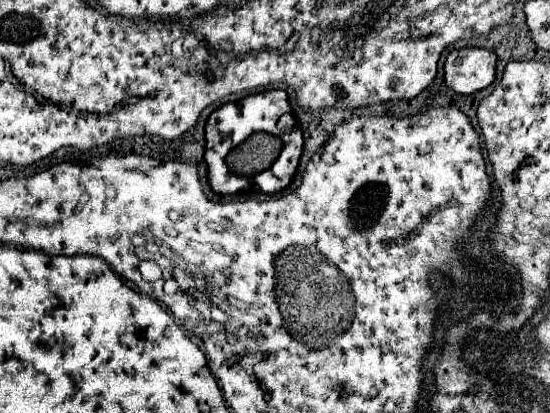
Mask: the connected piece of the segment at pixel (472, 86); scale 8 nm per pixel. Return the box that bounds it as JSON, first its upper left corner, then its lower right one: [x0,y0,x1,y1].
[444,47,496,95]

